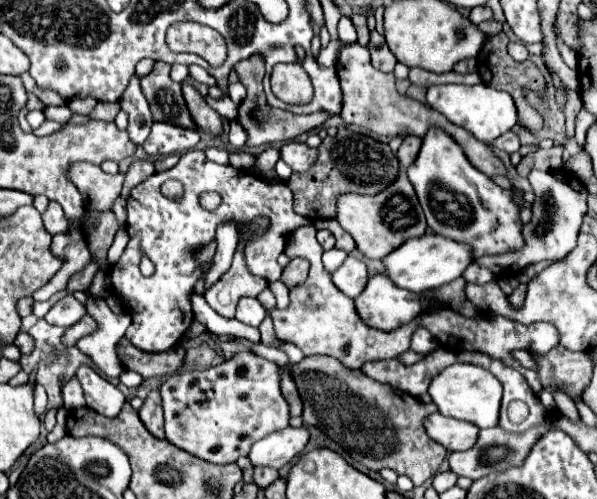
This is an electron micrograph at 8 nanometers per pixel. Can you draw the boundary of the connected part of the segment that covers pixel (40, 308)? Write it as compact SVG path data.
M60 290L60 292L56 292L52 298L48 298L48 300L34 300L33 305L33 314L38 318L43 318L47 312L56 304L59 300L66 296L67 290Z

